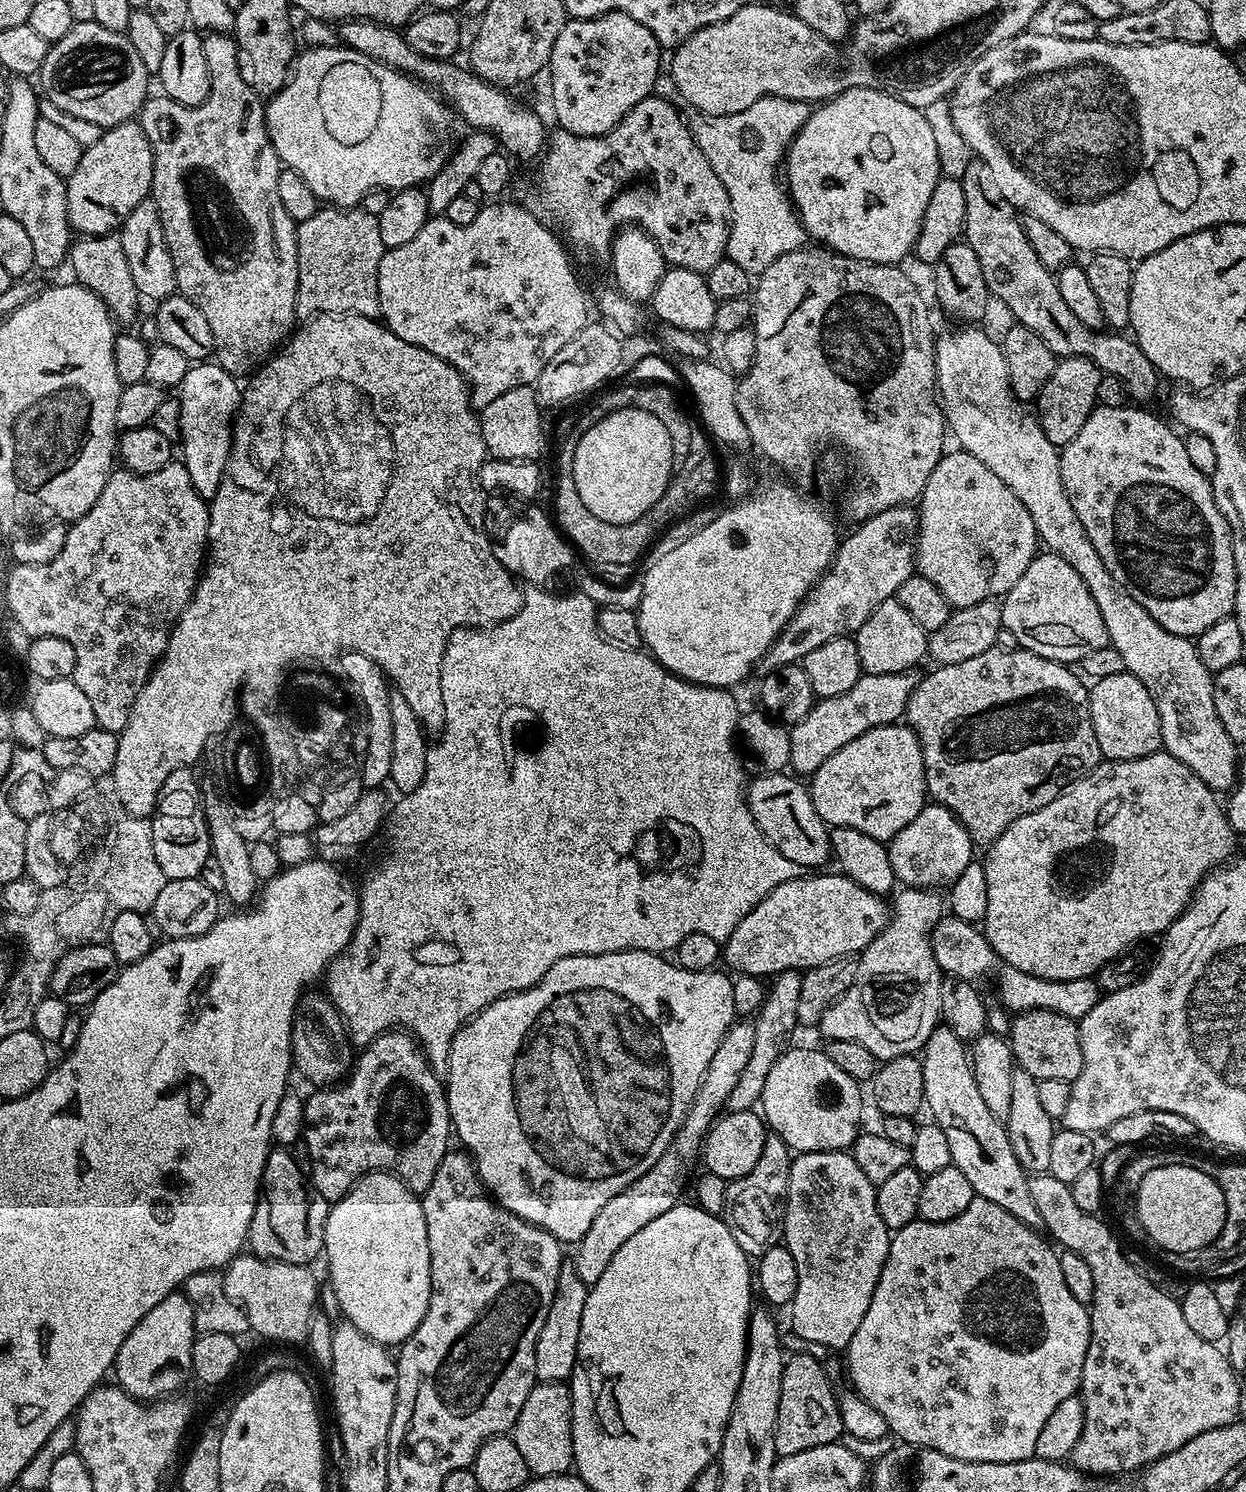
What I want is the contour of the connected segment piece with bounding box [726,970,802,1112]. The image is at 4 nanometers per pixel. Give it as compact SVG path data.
M799 971L781 972L771 981L762 1006L754 1017L756 1029L750 1062L746 1062L742 1075L738 1077L738 1083L734 1085L734 1090L730 1090L726 1105L728 1112L750 1112L759 1105L770 1069L774 1062L778 1062L778 1058L782 1058L782 1054L788 1051L793 1043L792 1035L798 1031L798 994L802 994L802 975Z

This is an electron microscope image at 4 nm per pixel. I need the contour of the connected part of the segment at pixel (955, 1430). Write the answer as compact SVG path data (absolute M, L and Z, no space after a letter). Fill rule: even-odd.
M973 1198L970 1206L966 1206L966 1210L962 1210L962 1214L958 1214L958 1218L950 1218L946 1222L930 1222L929 1220L917 1218L911 1220L906 1226L895 1229L891 1233L888 1241L886 1262L882 1266L882 1274L878 1278L878 1286L874 1286L874 1298L870 1298L870 1310L866 1310L866 1314L862 1318L862 1323L858 1325L858 1330L854 1330L854 1338L850 1338L846 1349L846 1355L848 1355L848 1376L852 1379L853 1384L851 1384L851 1387L857 1395L861 1396L870 1406L874 1406L874 1409L878 1410L879 1414L882 1414L888 1423L889 1433L893 1437L896 1435L895 1439L897 1441L905 1444L915 1444L917 1448L933 1448L950 1458L958 1458L966 1462L1022 1462L1023 1460L1030 1460L1036 1455L1038 1434L1042 1430L1042 1426L1046 1426L1046 1418L1050 1418L1050 1414L1054 1414L1054 1410L1066 1398L1077 1395L1080 1391L1082 1366L1086 1362L1086 1346L1090 1346L1089 1311L1089 1305L1078 1302L1078 1298L1074 1298L1074 1294L1070 1294L1070 1289L1066 1286L1066 1282L1062 1278L1062 1266L1060 1265L1060 1257L1057 1249L1037 1229L1024 1224L1018 1218L1014 1217L1013 1214L1007 1213L1000 1206L996 1206L994 1202Z

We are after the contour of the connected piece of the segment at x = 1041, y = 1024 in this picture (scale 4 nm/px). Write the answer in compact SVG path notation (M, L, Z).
M1030 1010L1011 1017L1010 1043L1016 1067L1036 1080L1062 1078L1076 1080L1084 1069L1084 1051L1077 1021L1050 1010Z

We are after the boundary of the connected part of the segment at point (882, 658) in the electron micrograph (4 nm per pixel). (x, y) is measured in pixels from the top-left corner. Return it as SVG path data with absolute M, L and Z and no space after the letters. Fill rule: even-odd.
M894 598L887 600L854 633L858 662L867 674L911 672L920 659L928 656L928 637L929 633L924 632L918 622L914 622L914 617L902 607L902 602Z

